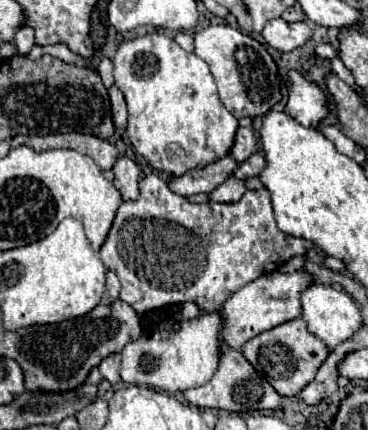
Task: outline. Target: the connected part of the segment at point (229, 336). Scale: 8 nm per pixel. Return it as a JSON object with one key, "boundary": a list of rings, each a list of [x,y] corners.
{"boundary":[[[305,269],[293,271],[293,273],[275,271],[271,275],[261,275],[259,279],[251,281],[249,285],[245,285],[237,293],[233,293],[227,299],[227,303],[221,307],[223,341],[233,349],[241,349],[255,335],[259,335],[267,329],[273,329],[281,323],[287,323],[291,319],[301,317],[303,309],[301,309],[301,303],[299,303],[299,295],[313,283],[315,283],[313,275]]]}

